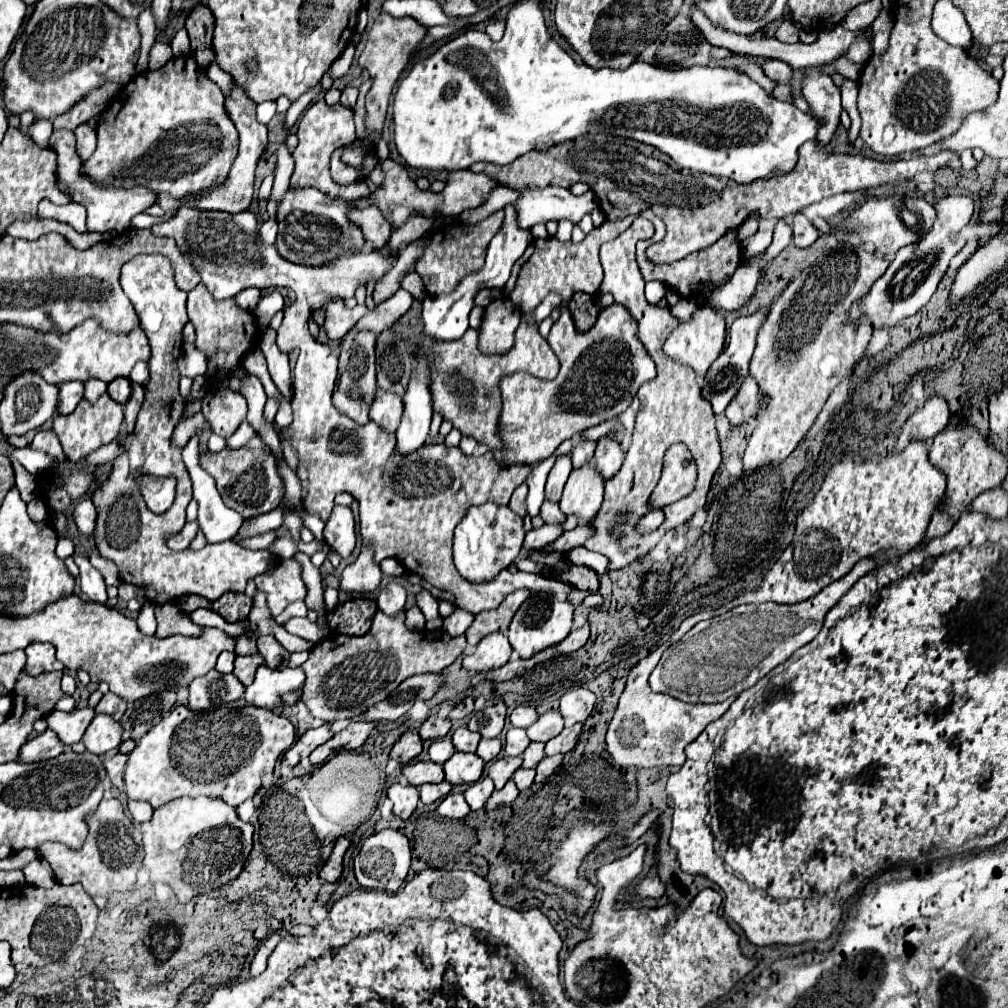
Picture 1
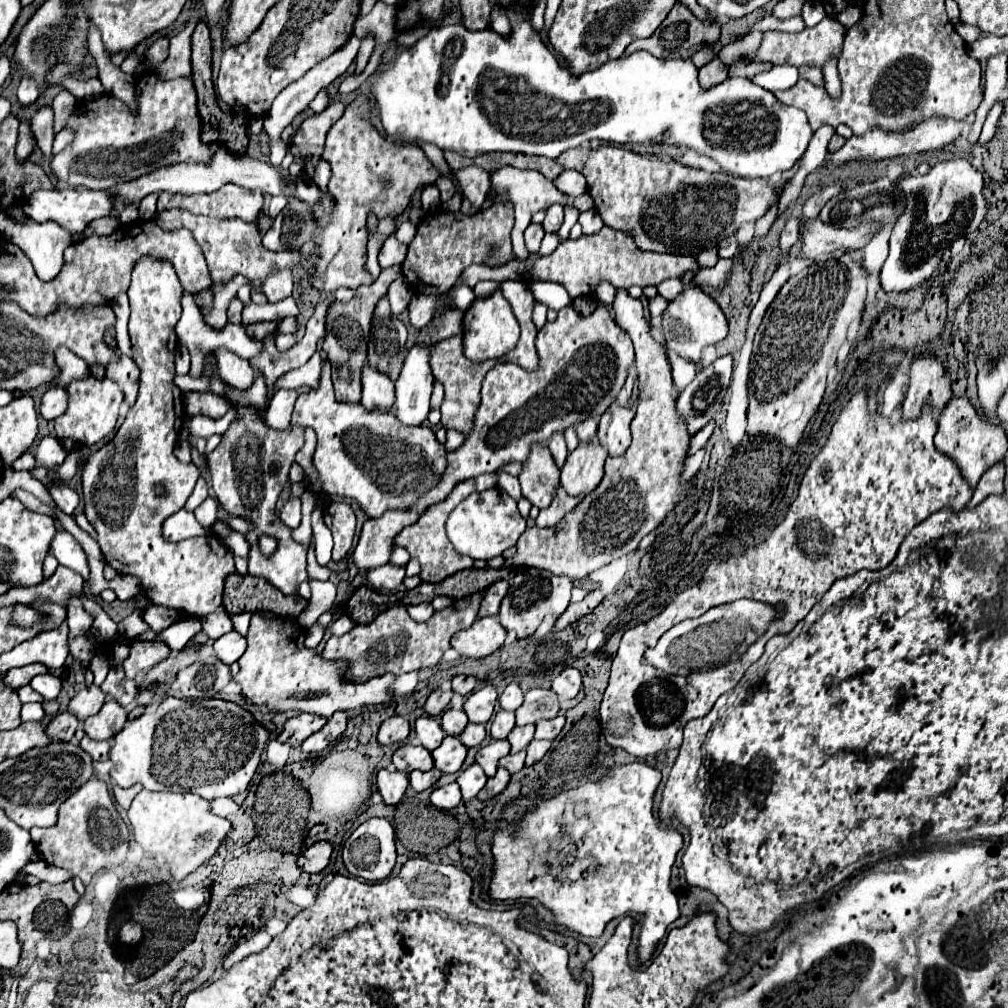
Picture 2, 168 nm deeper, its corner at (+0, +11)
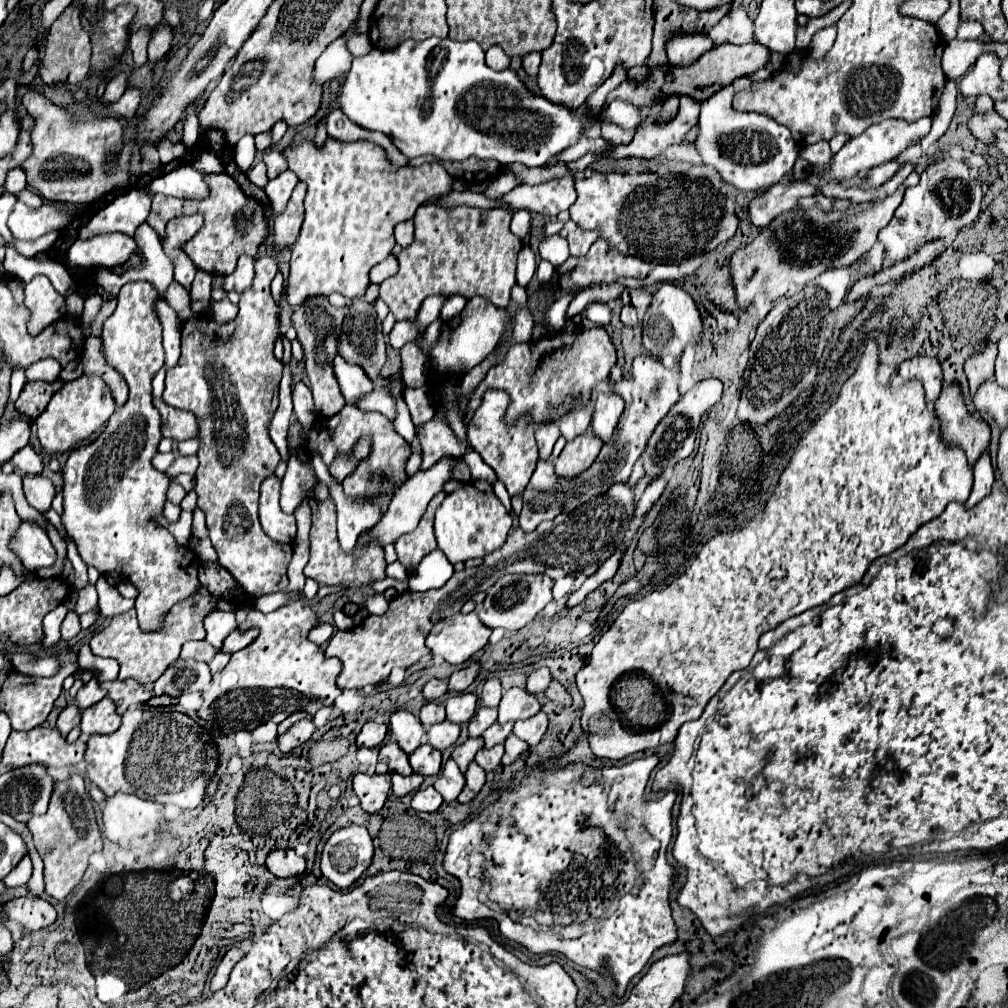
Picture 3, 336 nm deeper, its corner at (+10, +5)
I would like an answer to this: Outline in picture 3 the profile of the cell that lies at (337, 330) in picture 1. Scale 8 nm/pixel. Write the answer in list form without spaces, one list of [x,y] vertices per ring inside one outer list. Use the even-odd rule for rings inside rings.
[[[297,182],[285,212],[279,214],[279,218],[275,218],[273,252],[261,258],[255,258],[255,280],[253,280],[253,286],[241,294],[237,318],[219,326],[211,320],[209,312],[203,312],[199,320],[183,322],[181,358],[171,370],[167,370],[165,392],[163,392],[163,400],[167,400],[171,406],[181,410],[193,410],[199,416],[197,434],[201,438],[201,448],[197,452],[199,468],[195,476],[195,484],[199,490],[199,508],[207,516],[209,538],[213,542],[213,548],[219,554],[219,564],[227,568],[253,598],[279,592],[281,590],[279,584],[283,578],[287,578],[287,566],[289,566],[285,544],[271,540],[263,532],[257,510],[259,510],[261,482],[263,478],[275,474],[275,468],[281,462],[281,454],[269,436],[269,424],[275,414],[273,396],[283,376],[283,362],[277,360],[273,353],[275,341],[280,335],[280,308],[271,298],[271,280],[279,272],[279,256],[289,246],[293,246],[295,240],[299,238],[303,216],[305,216],[305,208],[303,208],[305,192],[307,192],[307,184]]]

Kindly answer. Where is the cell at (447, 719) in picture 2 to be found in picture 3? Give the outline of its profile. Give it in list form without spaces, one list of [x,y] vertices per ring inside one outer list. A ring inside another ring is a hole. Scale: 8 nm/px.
[[[433,702],[425,704],[425,706],[421,708],[421,712],[419,712],[419,720],[421,720],[421,724],[423,724],[425,728],[443,722],[443,720],[445,720],[445,706],[433,704]]]

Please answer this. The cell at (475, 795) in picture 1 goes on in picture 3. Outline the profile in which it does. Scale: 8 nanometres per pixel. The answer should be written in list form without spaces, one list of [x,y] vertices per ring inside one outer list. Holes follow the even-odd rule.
[[[447,760],[441,774],[437,776],[435,782],[437,792],[443,796],[445,802],[455,802],[461,790],[465,788],[465,774],[459,770],[455,760]]]

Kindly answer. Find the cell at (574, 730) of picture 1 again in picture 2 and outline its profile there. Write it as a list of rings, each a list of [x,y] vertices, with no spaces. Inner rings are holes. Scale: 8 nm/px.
[[[559,712],[555,718],[551,720],[543,720],[543,722],[535,722],[535,738],[537,740],[555,740],[555,736],[561,732],[565,724],[565,716],[563,712]]]

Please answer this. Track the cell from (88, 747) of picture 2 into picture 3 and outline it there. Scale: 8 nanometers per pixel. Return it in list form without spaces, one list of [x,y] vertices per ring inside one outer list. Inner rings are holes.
[[[37,726],[29,732],[12,730],[3,750],[3,762],[9,766],[33,762],[43,762],[47,766],[73,766],[83,760],[85,750],[87,744],[81,738],[67,744],[55,728]]]

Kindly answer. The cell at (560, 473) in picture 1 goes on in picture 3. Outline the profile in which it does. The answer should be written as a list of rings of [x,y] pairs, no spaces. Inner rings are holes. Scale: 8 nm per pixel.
[[[557,424],[539,426],[537,432],[535,432],[535,438],[537,438],[537,444],[539,444],[539,458],[541,460],[549,460],[553,444],[559,438],[559,426]]]

